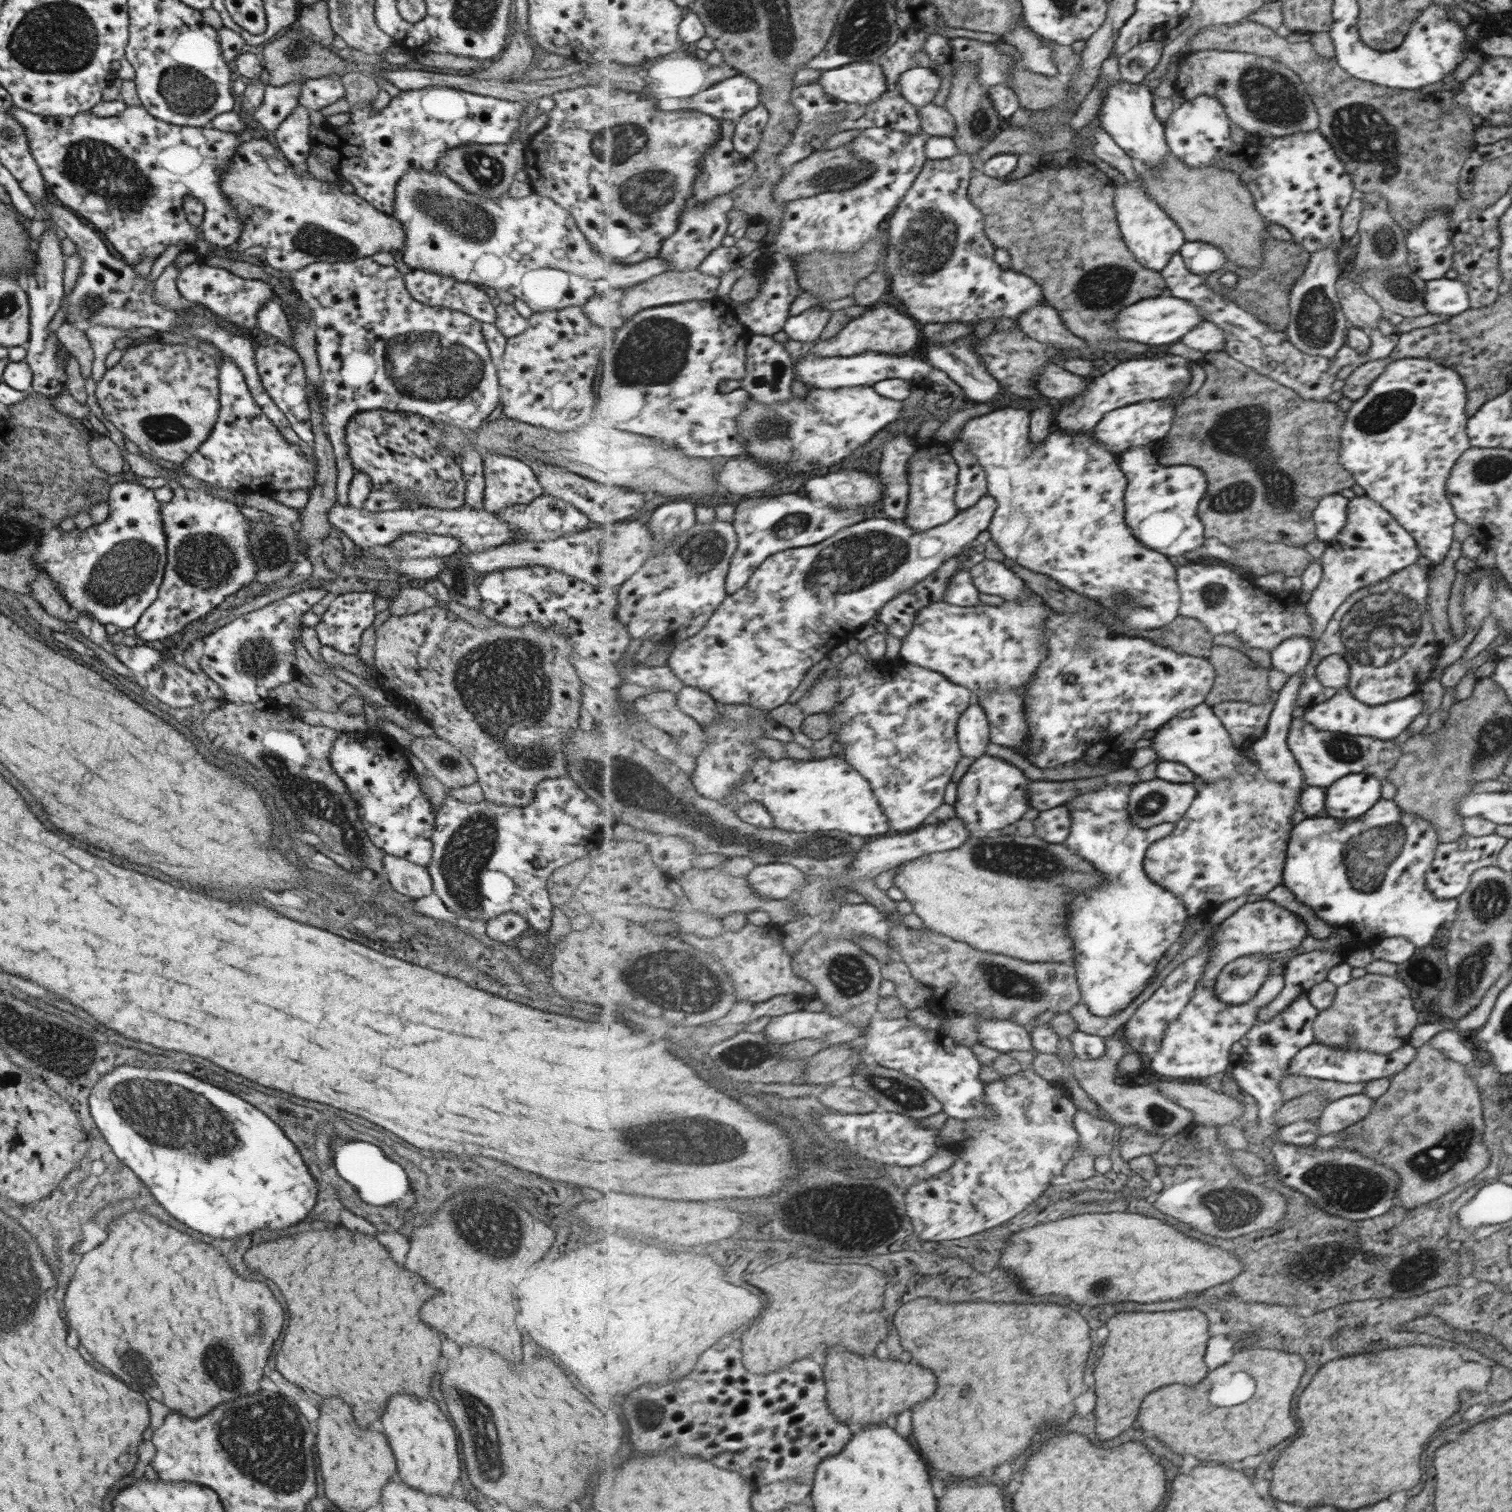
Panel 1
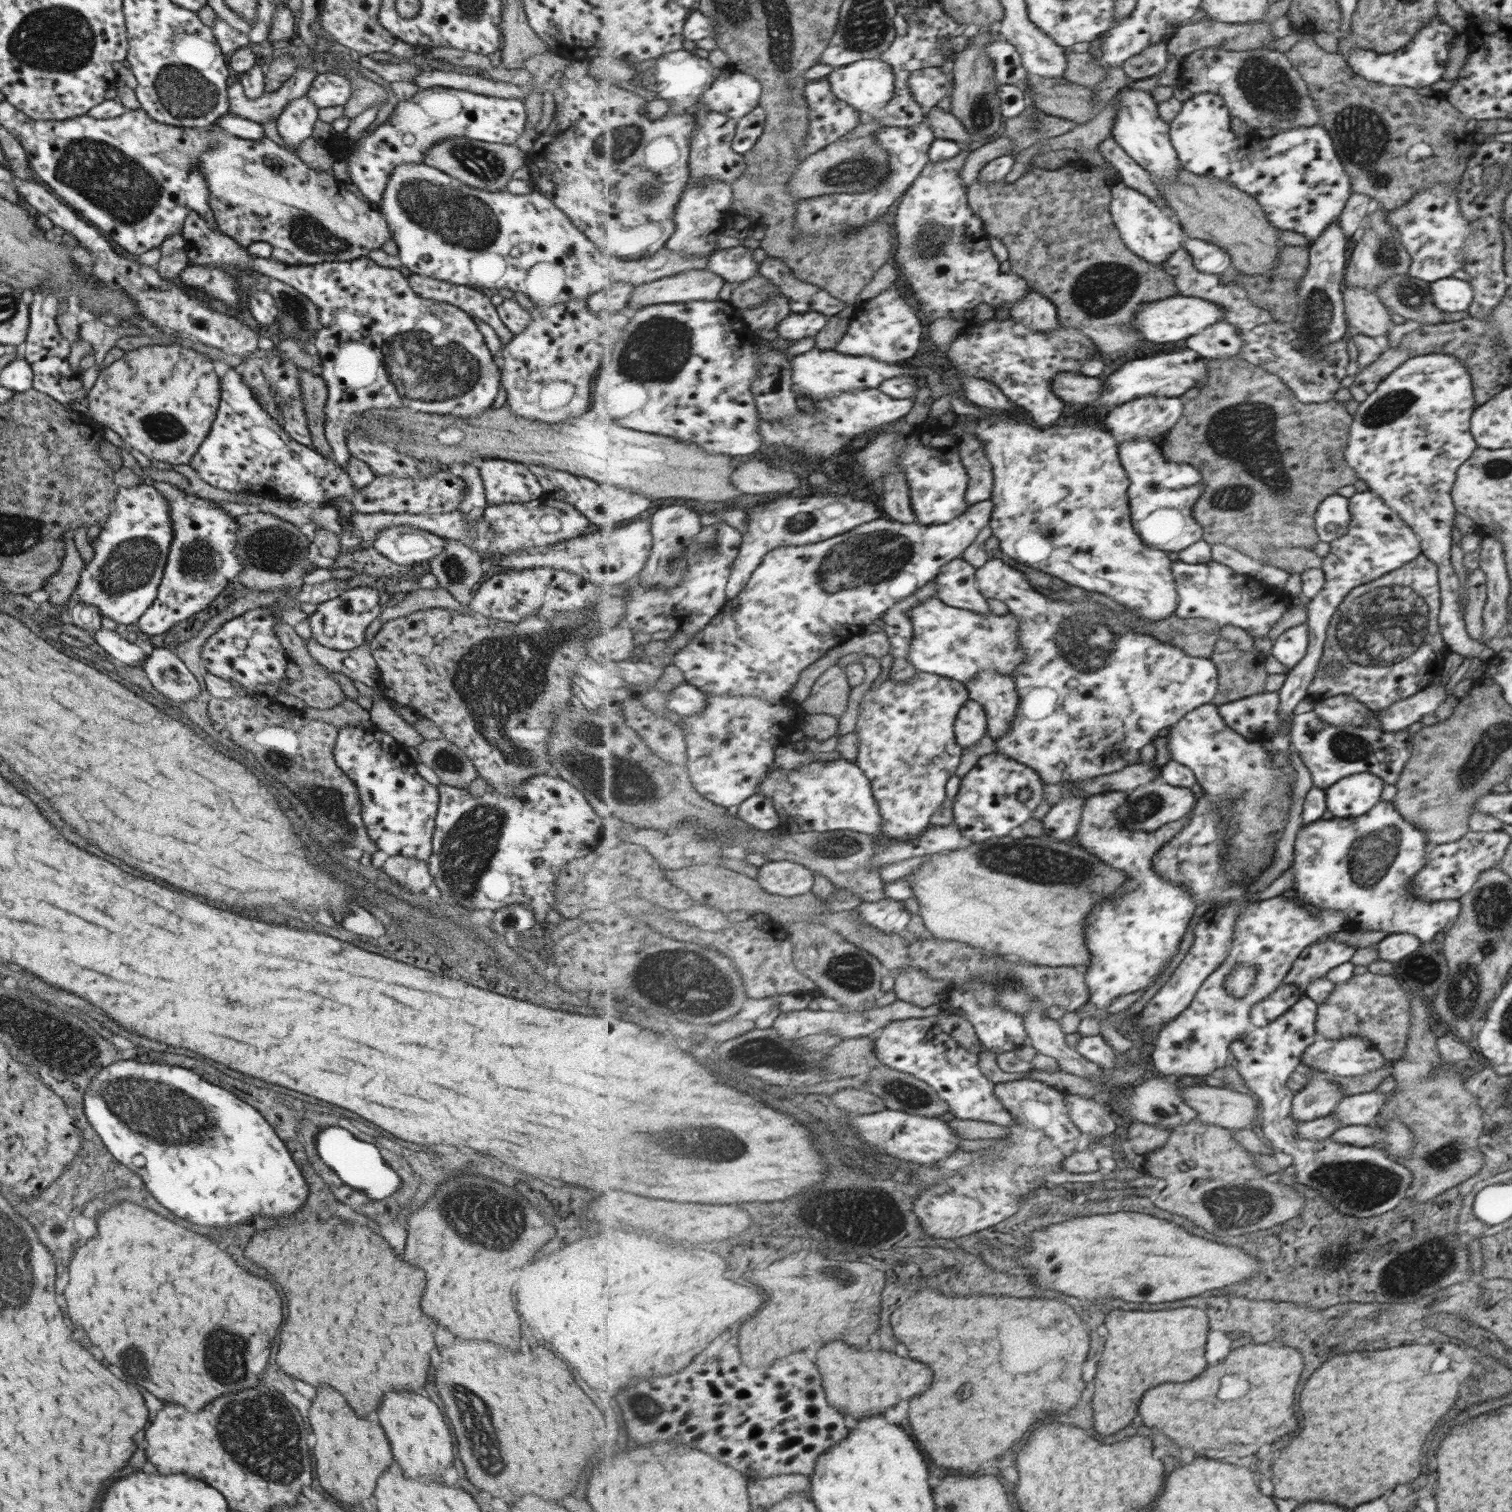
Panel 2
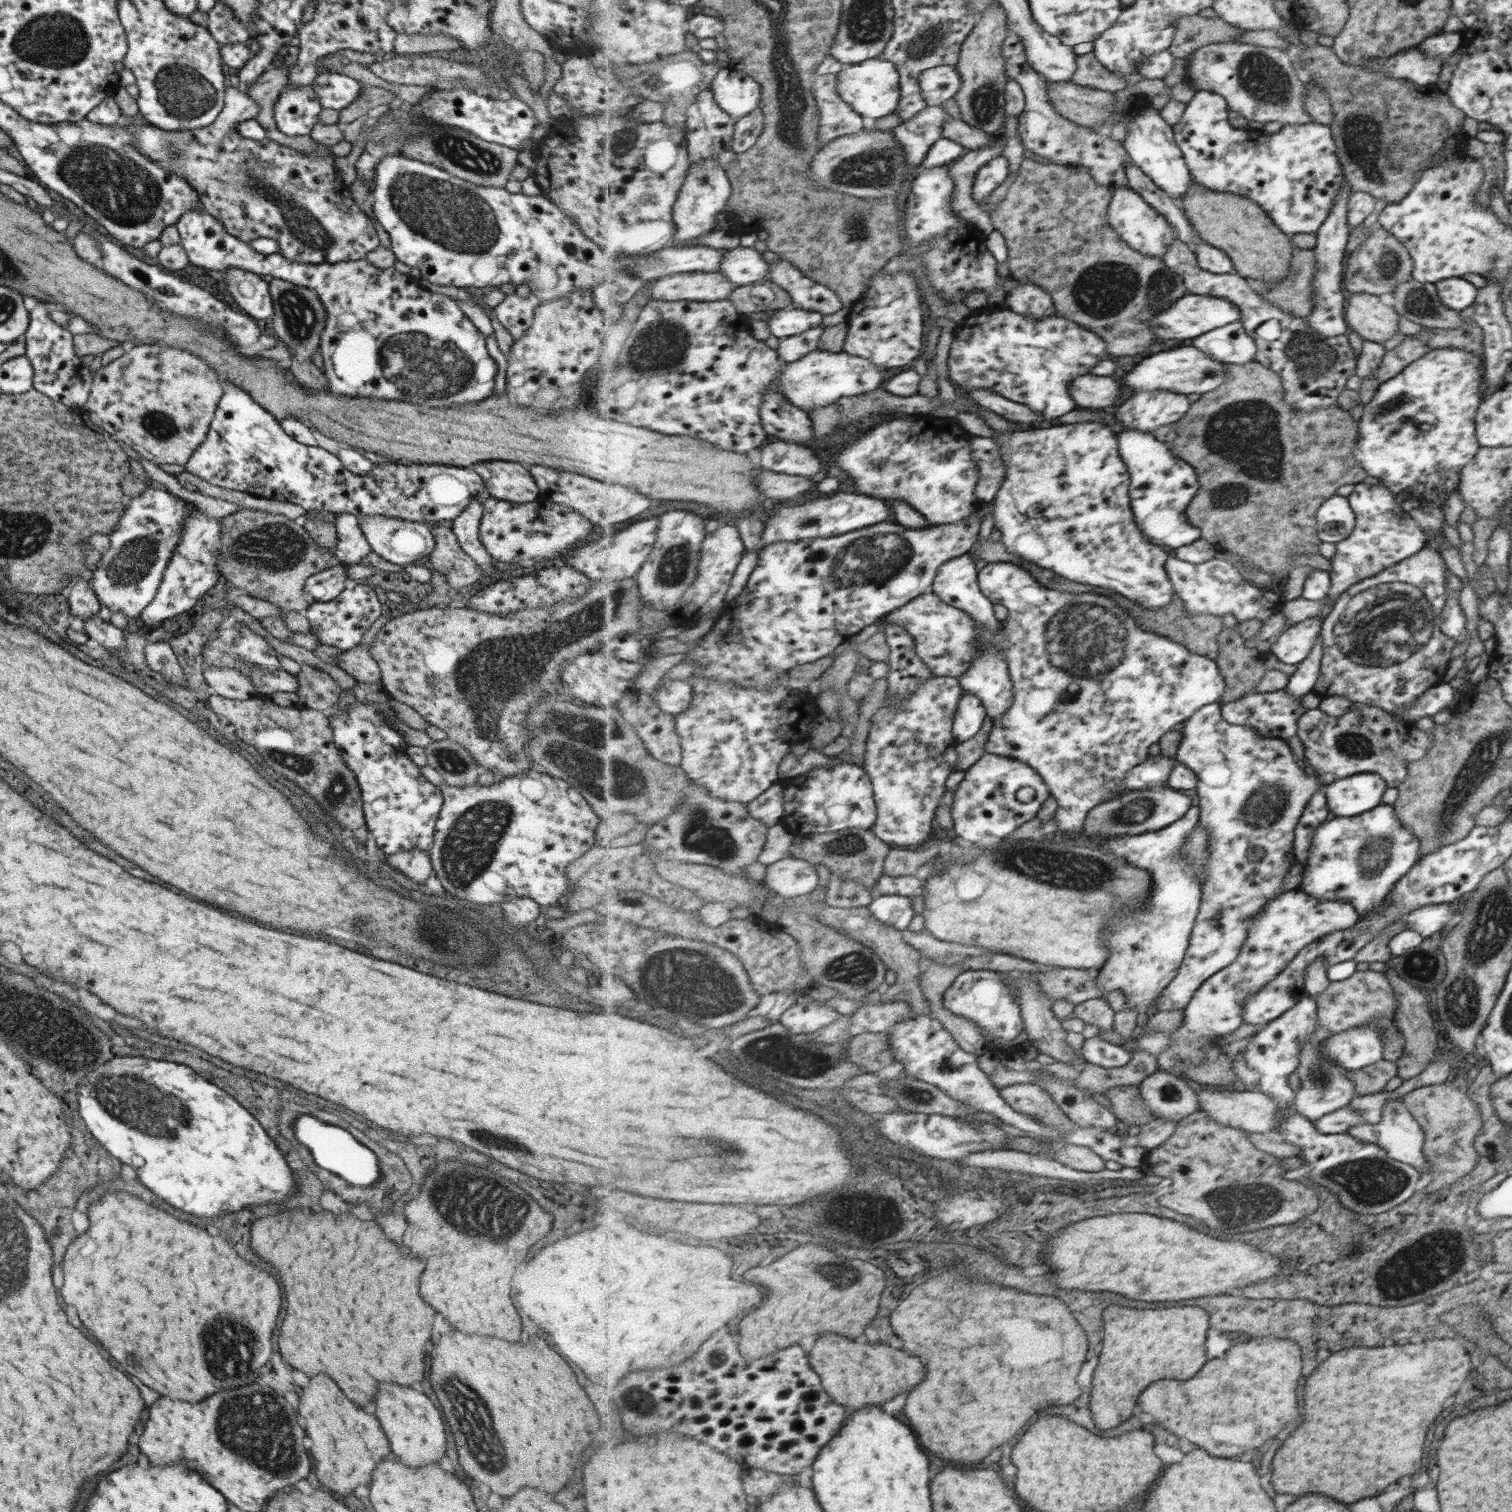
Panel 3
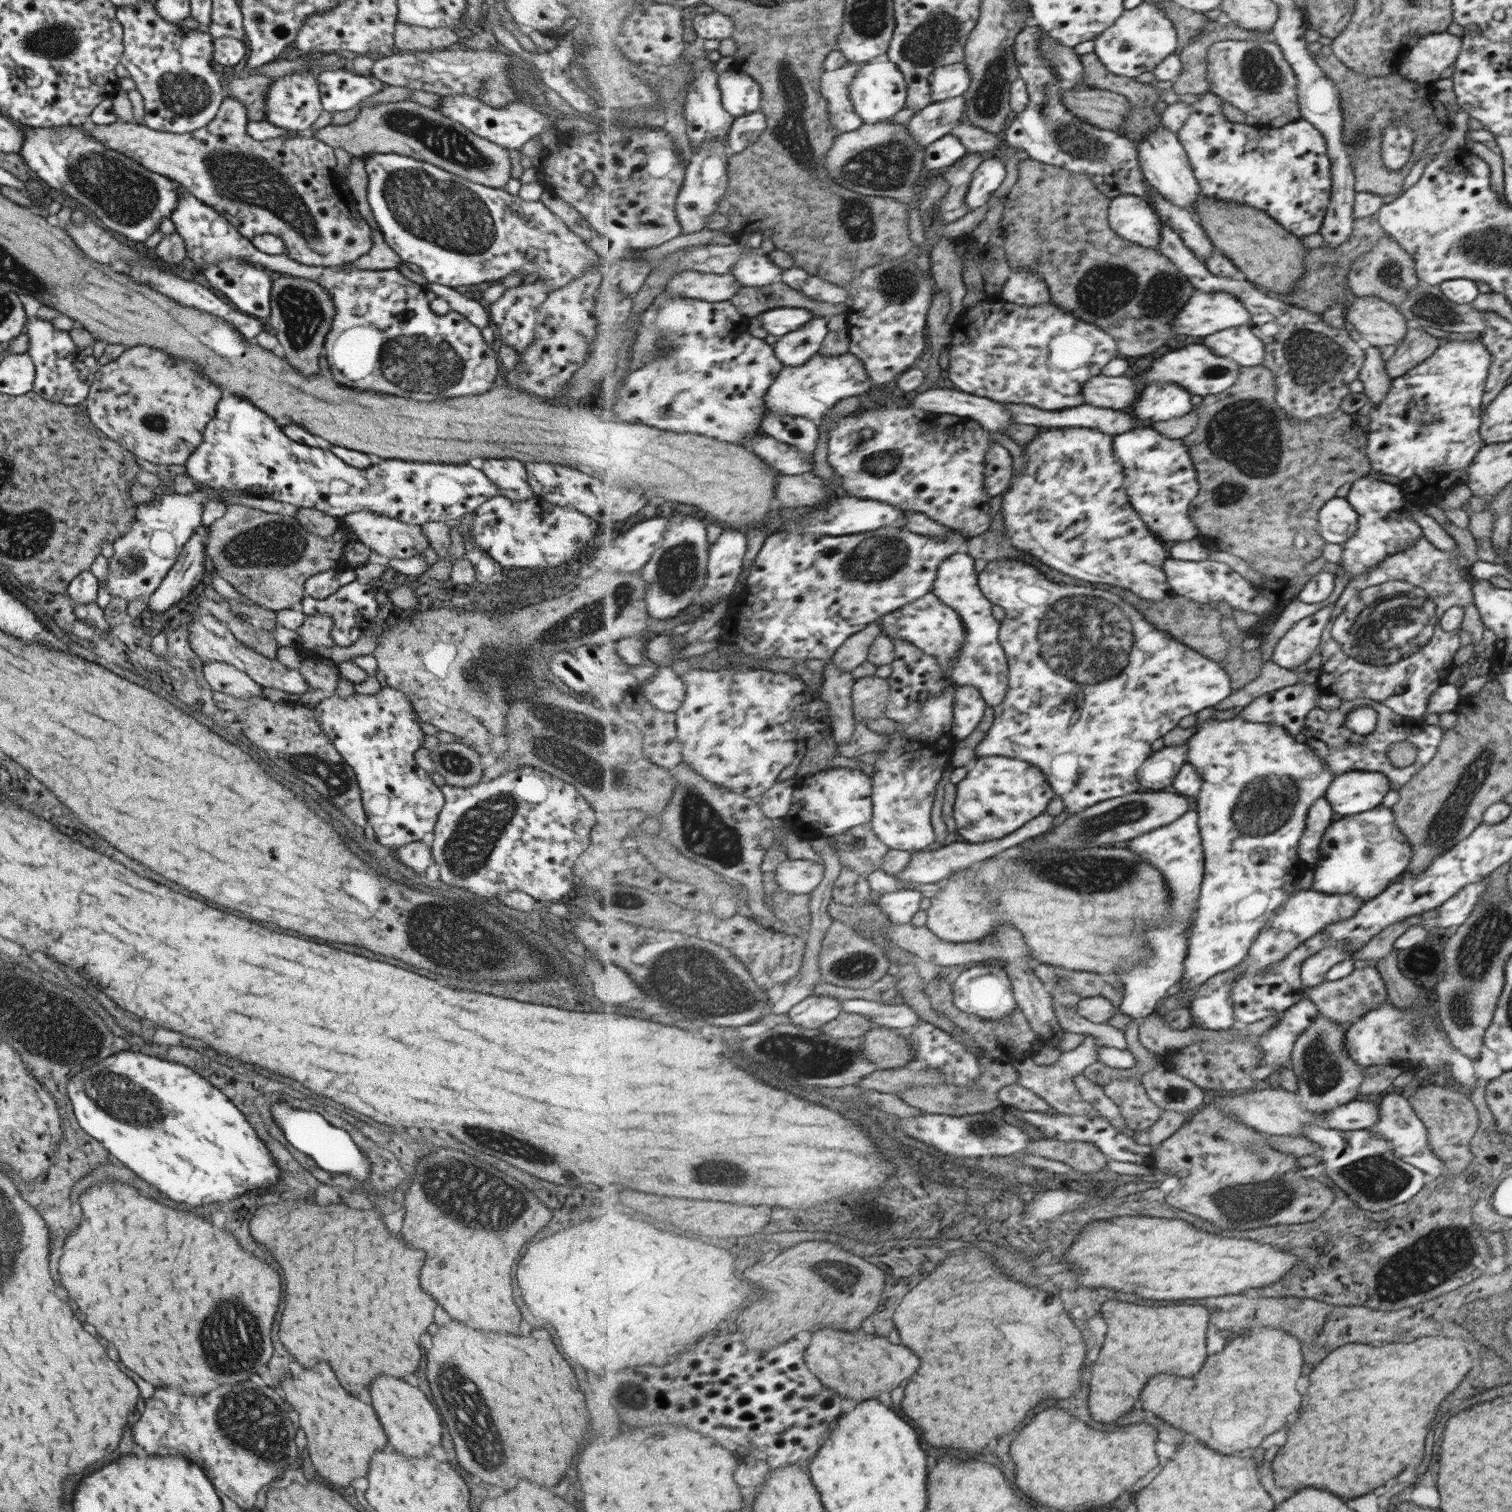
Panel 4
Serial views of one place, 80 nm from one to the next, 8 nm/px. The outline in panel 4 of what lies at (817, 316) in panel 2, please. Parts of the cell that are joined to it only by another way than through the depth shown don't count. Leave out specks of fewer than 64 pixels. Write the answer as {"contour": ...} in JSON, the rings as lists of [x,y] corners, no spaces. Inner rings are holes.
{"contour":[[[774,308],[761,314],[763,326],[773,336],[786,336],[816,318],[808,308]]]}

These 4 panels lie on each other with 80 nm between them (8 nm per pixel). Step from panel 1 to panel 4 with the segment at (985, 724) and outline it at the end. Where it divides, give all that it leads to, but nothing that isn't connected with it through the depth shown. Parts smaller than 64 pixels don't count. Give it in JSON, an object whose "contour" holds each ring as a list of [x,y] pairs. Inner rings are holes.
{"contour":[[[960,686],[955,692],[955,737],[963,741],[975,733],[986,714],[986,700],[974,686]]]}

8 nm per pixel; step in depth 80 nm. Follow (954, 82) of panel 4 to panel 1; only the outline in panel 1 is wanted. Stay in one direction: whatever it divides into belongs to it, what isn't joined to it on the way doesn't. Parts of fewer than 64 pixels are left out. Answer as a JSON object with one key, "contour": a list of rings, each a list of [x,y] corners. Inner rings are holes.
{"contour":[[[915,67],[901,76],[902,95],[917,107],[933,102],[935,94],[941,88],[940,76],[933,69]]]}

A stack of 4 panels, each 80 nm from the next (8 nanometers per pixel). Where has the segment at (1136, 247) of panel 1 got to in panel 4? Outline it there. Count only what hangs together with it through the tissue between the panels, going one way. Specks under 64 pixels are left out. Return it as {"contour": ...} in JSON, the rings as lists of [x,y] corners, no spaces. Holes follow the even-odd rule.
{"contour":[[[1122,194],[1110,204],[1110,226],[1135,245],[1156,249],[1161,243],[1161,222],[1147,199]]]}

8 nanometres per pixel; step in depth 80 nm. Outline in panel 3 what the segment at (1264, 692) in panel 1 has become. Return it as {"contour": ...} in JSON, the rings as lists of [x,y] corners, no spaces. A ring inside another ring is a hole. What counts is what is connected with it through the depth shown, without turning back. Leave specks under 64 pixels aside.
{"contour":[[[1237,628],[1223,630],[1221,636],[1222,650],[1216,658],[1226,678],[1226,697],[1221,704],[1232,703],[1246,695],[1263,680],[1266,675],[1266,653],[1245,646],[1245,639]]]}

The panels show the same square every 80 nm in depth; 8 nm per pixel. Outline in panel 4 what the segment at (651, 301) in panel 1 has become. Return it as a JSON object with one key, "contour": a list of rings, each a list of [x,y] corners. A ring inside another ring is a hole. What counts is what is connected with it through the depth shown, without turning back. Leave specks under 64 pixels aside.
{"contour":[[[697,270],[677,271],[664,292],[706,302],[730,301],[743,287],[732,273],[715,274]]]}

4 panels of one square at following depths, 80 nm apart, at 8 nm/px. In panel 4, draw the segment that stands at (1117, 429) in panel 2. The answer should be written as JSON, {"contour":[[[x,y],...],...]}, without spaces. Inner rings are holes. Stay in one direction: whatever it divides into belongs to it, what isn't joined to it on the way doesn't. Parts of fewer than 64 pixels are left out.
{"contour":[[[1154,382],[1143,387],[1143,392],[1127,411],[1138,418],[1141,426],[1153,426],[1194,410],[1191,395],[1192,392],[1180,384]]]}

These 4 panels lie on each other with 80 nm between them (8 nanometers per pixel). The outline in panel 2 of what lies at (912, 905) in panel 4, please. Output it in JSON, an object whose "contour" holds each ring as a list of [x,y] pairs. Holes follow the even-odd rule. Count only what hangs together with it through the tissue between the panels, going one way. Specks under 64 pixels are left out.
{"contour":[[[884,898],[879,902],[861,903],[856,910],[862,920],[887,934],[903,932],[911,920],[903,901]]]}

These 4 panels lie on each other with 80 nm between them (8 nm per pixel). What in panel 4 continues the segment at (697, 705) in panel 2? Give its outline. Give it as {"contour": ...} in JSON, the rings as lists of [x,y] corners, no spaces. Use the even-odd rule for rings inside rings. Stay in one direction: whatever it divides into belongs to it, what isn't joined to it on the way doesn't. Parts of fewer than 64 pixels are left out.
{"contour":[[[660,667],[657,674],[638,688],[647,701],[665,712],[675,712],[687,699],[687,685],[671,667]]]}

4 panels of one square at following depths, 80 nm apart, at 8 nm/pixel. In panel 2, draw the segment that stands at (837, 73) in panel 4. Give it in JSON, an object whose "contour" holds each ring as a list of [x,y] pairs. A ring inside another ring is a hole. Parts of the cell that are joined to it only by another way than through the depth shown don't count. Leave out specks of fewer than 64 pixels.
{"contour":[[[828,76],[812,81],[807,84],[806,89],[807,102],[810,108],[810,129],[808,130],[805,144],[798,150],[797,157],[808,157],[818,153],[826,146],[839,141],[844,134],[849,134],[855,130],[859,123],[859,111],[852,107],[843,99],[837,98],[837,95],[831,88]]]}

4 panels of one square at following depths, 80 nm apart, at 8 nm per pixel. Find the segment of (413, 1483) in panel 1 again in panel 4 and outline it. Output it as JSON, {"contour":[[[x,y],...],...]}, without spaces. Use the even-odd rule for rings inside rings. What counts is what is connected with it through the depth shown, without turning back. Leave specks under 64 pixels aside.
{"contour":[[[377,1376],[373,1384],[369,1386],[369,1396],[371,1396],[371,1406],[377,1414],[377,1420],[387,1436],[387,1442],[401,1452],[407,1458],[421,1458],[429,1454],[433,1446],[439,1444],[441,1440],[441,1422],[435,1412],[435,1408],[429,1404],[429,1400],[413,1386],[389,1378],[389,1376]]]}

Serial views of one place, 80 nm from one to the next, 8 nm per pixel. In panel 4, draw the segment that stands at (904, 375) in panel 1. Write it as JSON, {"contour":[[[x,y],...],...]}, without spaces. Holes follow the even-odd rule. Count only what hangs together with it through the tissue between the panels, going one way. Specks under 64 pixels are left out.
{"contour":[[[819,353],[803,366],[786,366],[766,393],[766,414],[799,415],[819,422],[837,402],[841,402],[841,398],[869,392],[875,381],[867,372],[861,358],[852,353],[843,356]]]}

